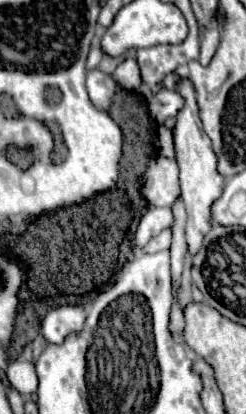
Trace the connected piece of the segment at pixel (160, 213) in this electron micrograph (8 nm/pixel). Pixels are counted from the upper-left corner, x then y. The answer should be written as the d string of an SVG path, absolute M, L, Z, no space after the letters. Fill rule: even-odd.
M150 208L140 224L138 224L138 230L136 230L136 252L140 252L140 248L156 234L160 234L164 228L170 228L174 222L174 216L172 216L172 210L170 208Z

